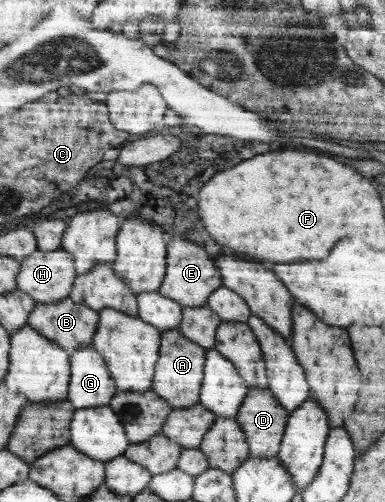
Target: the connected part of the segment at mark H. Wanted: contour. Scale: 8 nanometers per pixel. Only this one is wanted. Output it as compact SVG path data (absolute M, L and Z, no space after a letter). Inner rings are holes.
M38 250L20 263L16 288L29 294L37 304L53 304L70 296L76 280L74 256L69 251Z

